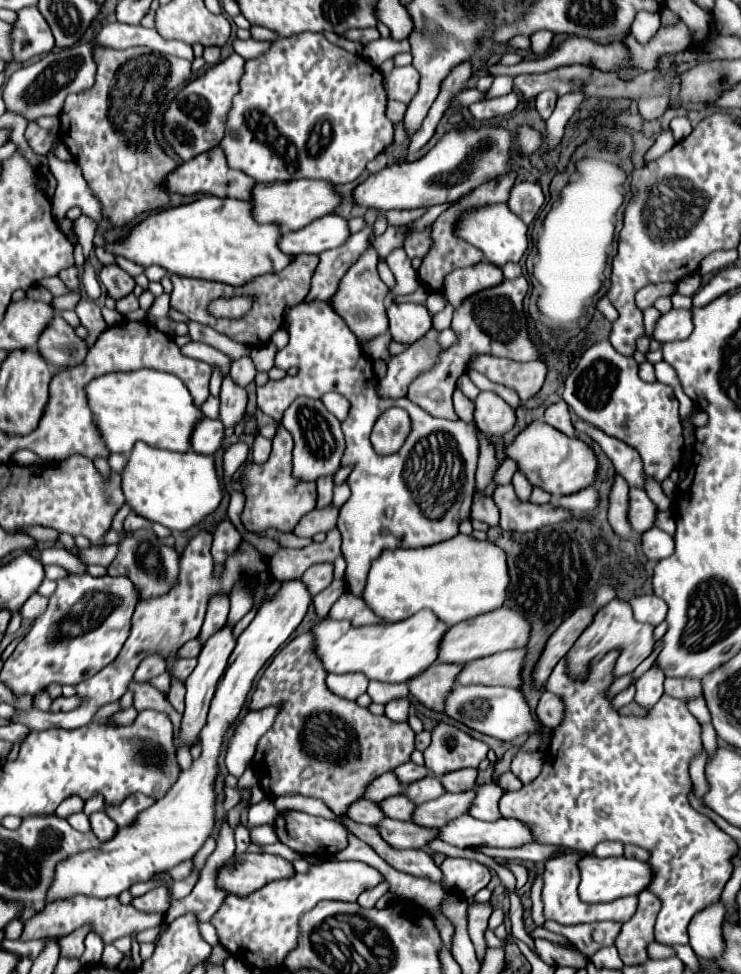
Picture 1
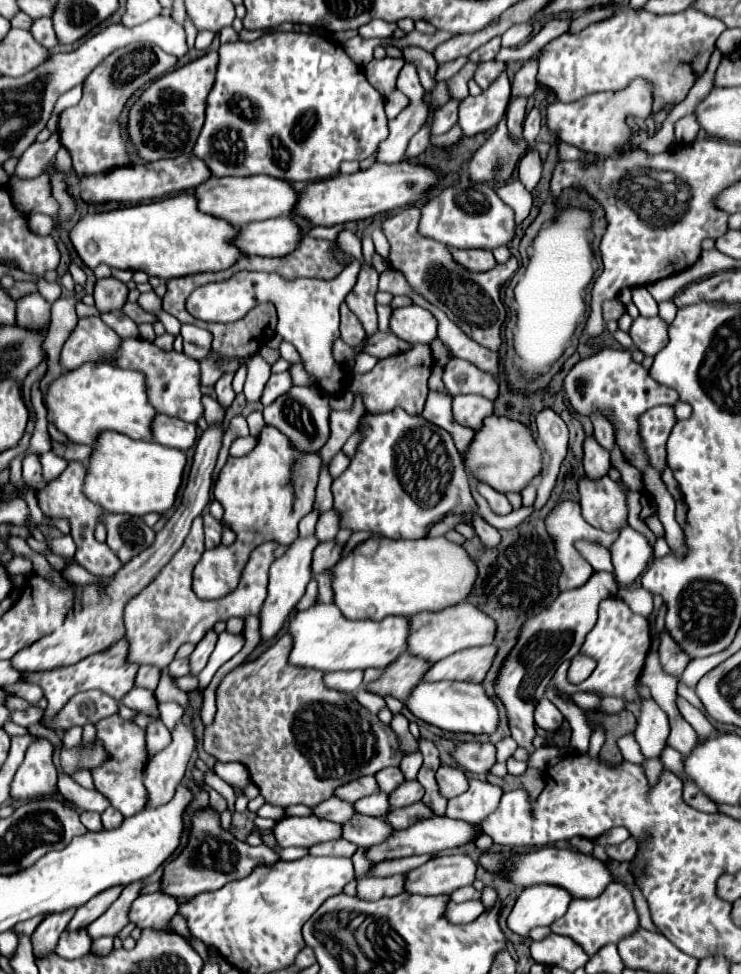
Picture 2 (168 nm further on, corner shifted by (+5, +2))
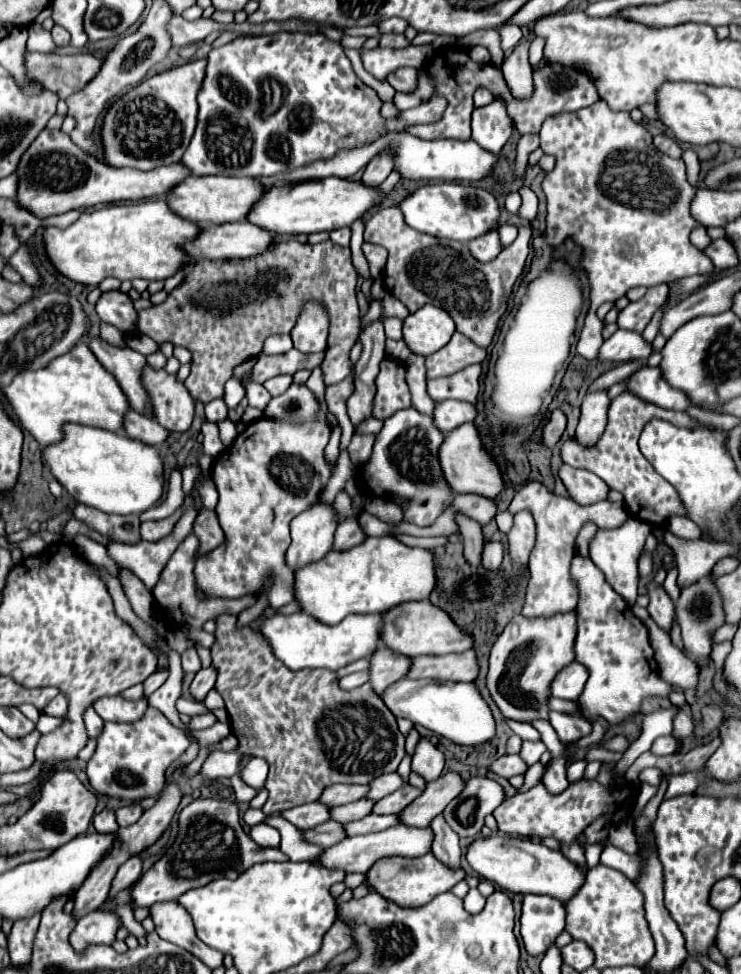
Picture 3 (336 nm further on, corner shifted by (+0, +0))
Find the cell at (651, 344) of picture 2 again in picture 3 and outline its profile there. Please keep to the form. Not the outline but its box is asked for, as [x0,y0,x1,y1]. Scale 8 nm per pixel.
[596,331,652,361]

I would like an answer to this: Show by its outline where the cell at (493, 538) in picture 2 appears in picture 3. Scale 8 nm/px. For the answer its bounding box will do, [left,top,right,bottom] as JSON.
[482,541,504,571]

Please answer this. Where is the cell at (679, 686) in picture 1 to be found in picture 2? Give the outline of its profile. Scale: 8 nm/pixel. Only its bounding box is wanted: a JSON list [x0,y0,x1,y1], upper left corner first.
[659,633,689,677]

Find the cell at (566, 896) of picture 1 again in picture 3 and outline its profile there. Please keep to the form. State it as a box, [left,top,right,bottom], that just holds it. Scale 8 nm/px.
[520,895,566,957]

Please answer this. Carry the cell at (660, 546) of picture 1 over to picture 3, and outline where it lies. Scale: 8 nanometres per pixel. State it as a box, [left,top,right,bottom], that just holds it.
[588,519,650,605]

